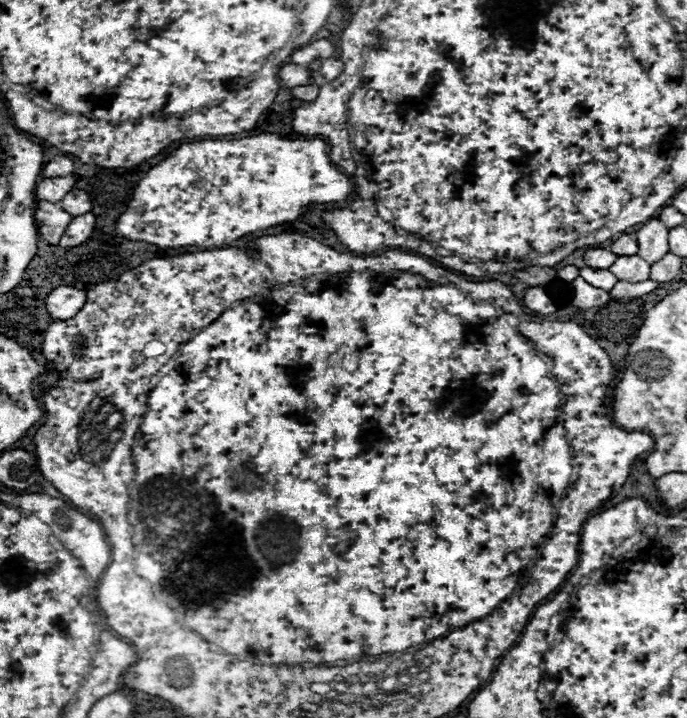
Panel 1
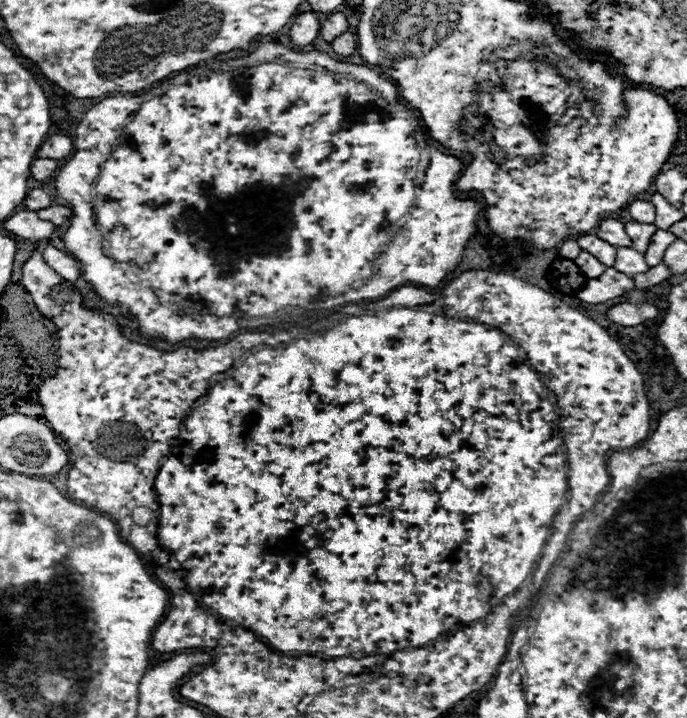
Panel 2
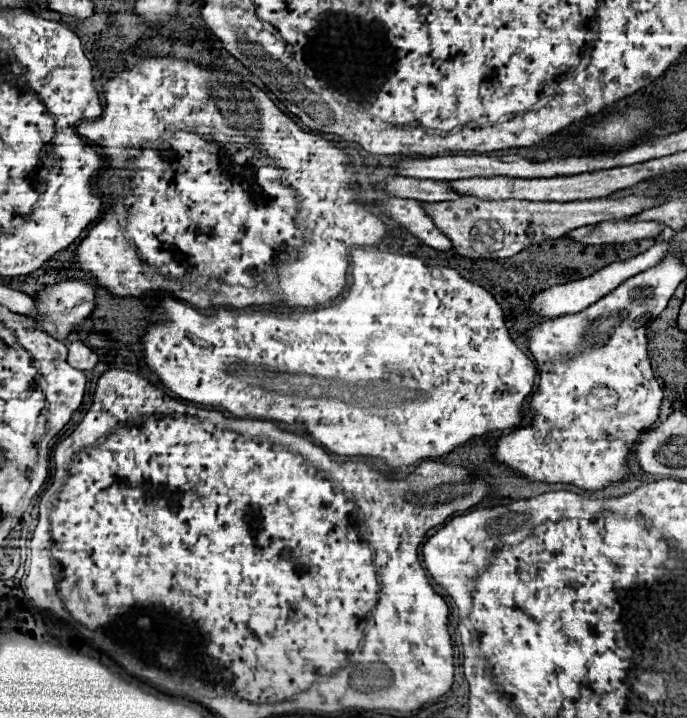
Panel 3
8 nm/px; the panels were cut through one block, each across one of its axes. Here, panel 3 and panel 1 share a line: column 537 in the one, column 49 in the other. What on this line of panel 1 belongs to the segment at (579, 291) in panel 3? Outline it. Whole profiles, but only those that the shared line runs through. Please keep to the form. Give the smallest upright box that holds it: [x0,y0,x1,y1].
[46,286,86,320]

